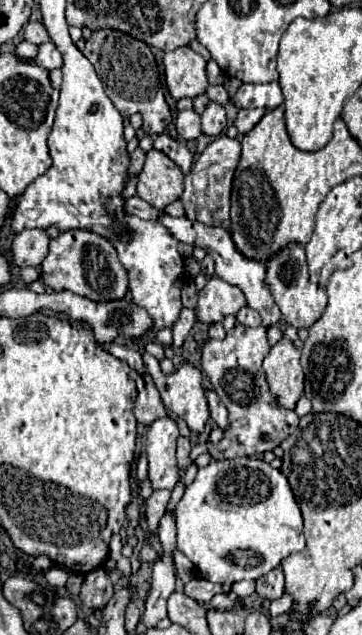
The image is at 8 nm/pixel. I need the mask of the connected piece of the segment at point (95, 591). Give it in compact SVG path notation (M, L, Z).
M95 569L85 575L85 583L81 587L81 601L89 609L103 609L107 601L113 597L113 583L105 569Z

